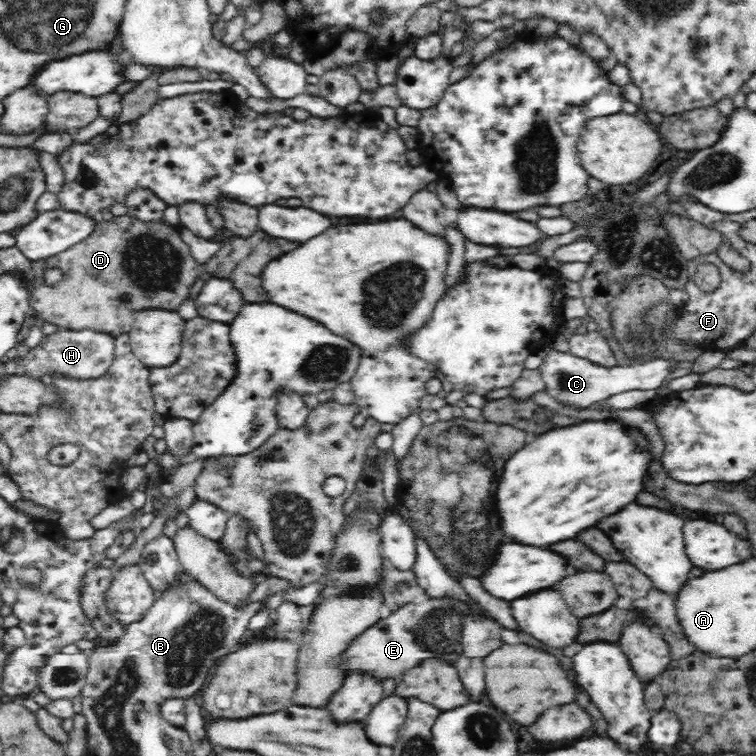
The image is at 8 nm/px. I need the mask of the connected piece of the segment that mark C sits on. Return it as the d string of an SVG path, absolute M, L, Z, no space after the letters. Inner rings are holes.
M550 347L546 348L543 354L544 360L538 369L546 384L544 390L560 404L578 405L587 410L593 409L594 404L620 392L660 388L662 382L672 374L672 370L678 368L678 360L674 358L654 358L654 360L633 365L617 364L612 368L604 368L577 358L570 352L558 352Z

